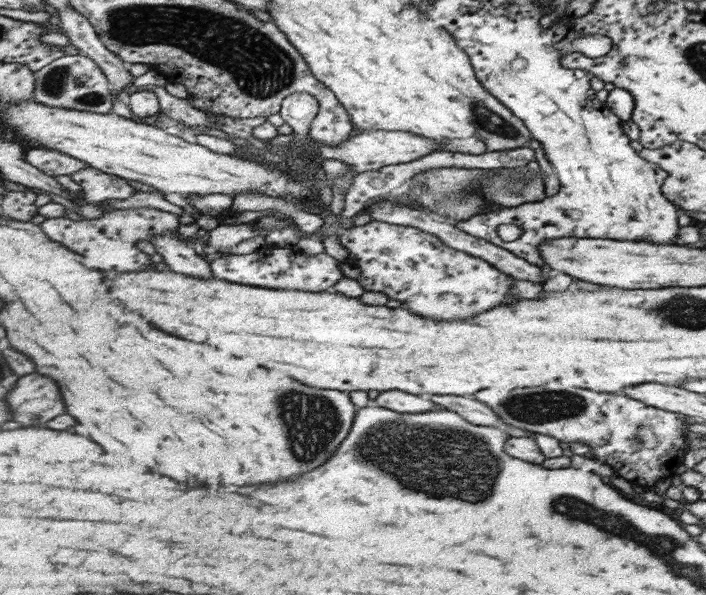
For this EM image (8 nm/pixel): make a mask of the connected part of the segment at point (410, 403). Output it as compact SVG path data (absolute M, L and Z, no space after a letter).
M387 391L381 392L370 401L371 406L379 406L381 408L389 408L395 412L403 412L403 414L423 414L423 412L433 412L443 408L439 404L435 404L433 400L425 400L424 395L411 394L405 391Z

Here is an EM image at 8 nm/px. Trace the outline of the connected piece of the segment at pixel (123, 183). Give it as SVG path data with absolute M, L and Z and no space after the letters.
M90 165L73 173L70 178L81 184L85 194L91 194L93 202L98 204L105 200L127 200L137 192L126 178L103 172Z

